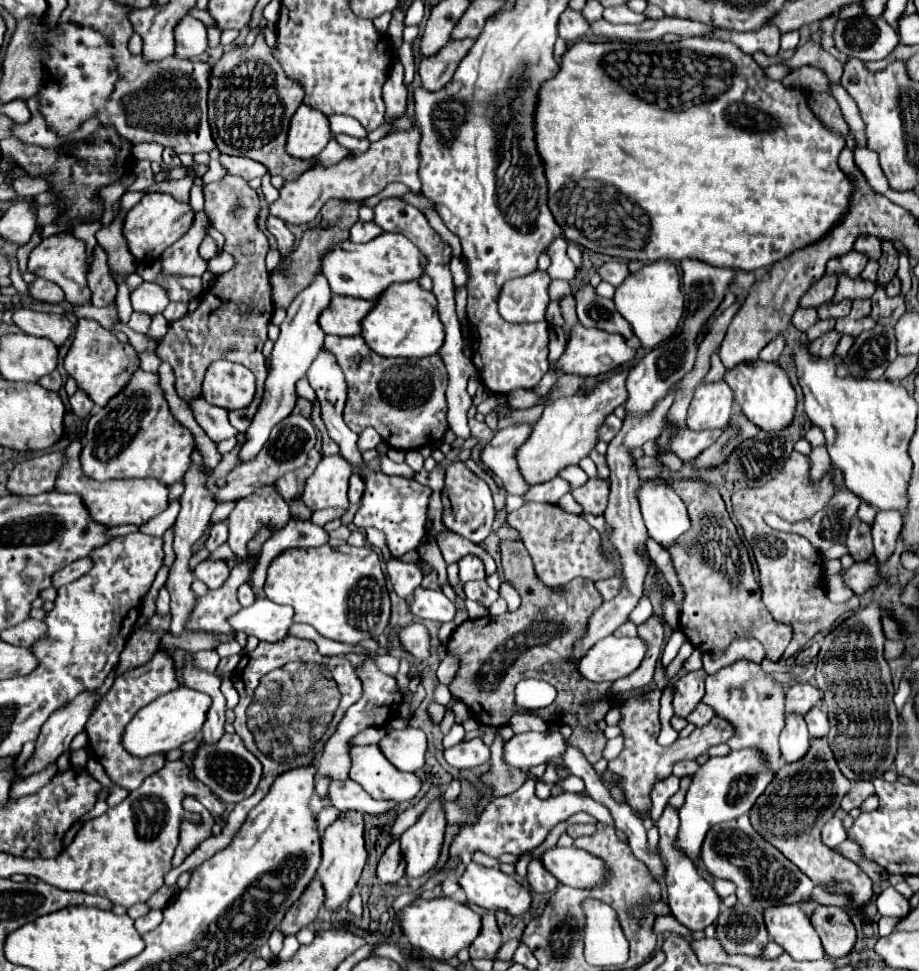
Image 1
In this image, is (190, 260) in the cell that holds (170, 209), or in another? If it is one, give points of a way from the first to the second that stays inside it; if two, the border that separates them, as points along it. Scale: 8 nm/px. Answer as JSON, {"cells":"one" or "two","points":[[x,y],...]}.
{"cells":"two","points":[[159,260],[159,257],[166,248],[169,248],[174,242],[182,238],[186,232],[190,231],[194,223],[195,214]]}

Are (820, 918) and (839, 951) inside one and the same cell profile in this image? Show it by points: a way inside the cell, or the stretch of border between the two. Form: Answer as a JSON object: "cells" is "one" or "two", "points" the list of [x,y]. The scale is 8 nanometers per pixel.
{"cells":"one","points":[[835,932]]}

